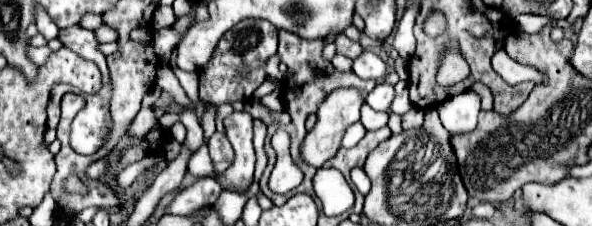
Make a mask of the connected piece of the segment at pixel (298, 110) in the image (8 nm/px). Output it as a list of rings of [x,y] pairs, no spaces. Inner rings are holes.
[[[280,31],[280,43],[278,43],[278,55],[280,55],[280,59],[282,59],[282,63],[288,67],[288,69],[292,69],[294,71],[294,75],[288,79],[288,81],[284,81],[284,99],[286,99],[286,103],[284,103],[284,109],[290,113],[290,117],[292,117],[292,123],[288,125],[278,125],[278,123],[274,123],[274,125],[270,125],[268,127],[268,135],[265,138],[264,149],[268,157],[268,165],[264,169],[264,173],[262,173],[262,179],[260,179],[260,191],[274,203],[274,205],[282,205],[284,201],[288,201],[288,197],[290,195],[294,195],[294,193],[308,193],[308,195],[312,195],[314,197],[314,189],[312,189],[312,177],[314,177],[314,173],[316,173],[316,169],[314,167],[310,167],[310,165],[306,165],[300,157],[300,153],[298,153],[298,149],[300,149],[300,143],[304,141],[304,137],[306,137],[306,129],[304,129],[304,121],[306,121],[306,115],[308,113],[316,113],[318,111],[318,107],[320,107],[320,103],[334,91],[334,89],[340,89],[340,87],[356,87],[356,89],[360,89],[360,95],[362,97],[366,97],[374,87],[376,87],[376,81],[362,81],[353,71],[348,72],[339,72],[334,67],[332,67],[332,63],[330,61],[326,61],[324,57],[322,57],[322,47],[324,47],[324,43],[318,39],[318,41],[306,41],[306,39],[302,39],[302,37],[298,37],[298,35],[294,35],[294,33],[288,33],[288,31]],[[278,129],[284,129],[290,133],[290,139],[292,139],[292,145],[290,145],[290,155],[292,155],[292,159],[295,161],[297,166],[302,169],[302,173],[304,173],[304,181],[296,187],[296,189],[292,189],[292,191],[288,191],[286,195],[278,195],[278,193],[272,193],[270,189],[268,189],[268,177],[270,177],[270,173],[274,167],[276,162],[276,153],[272,150],[271,138]]]

